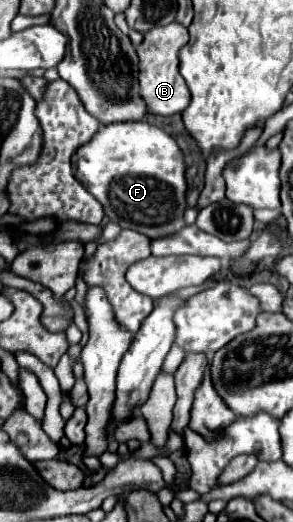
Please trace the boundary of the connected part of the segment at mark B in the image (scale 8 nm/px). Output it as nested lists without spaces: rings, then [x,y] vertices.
[[[170,23],[164,27],[154,27],[144,35],[144,41],[136,47],[140,59],[140,97],[146,103],[148,113],[154,115],[174,115],[182,113],[188,105],[188,85],[178,73],[178,51],[188,43],[188,29],[180,23]]]

